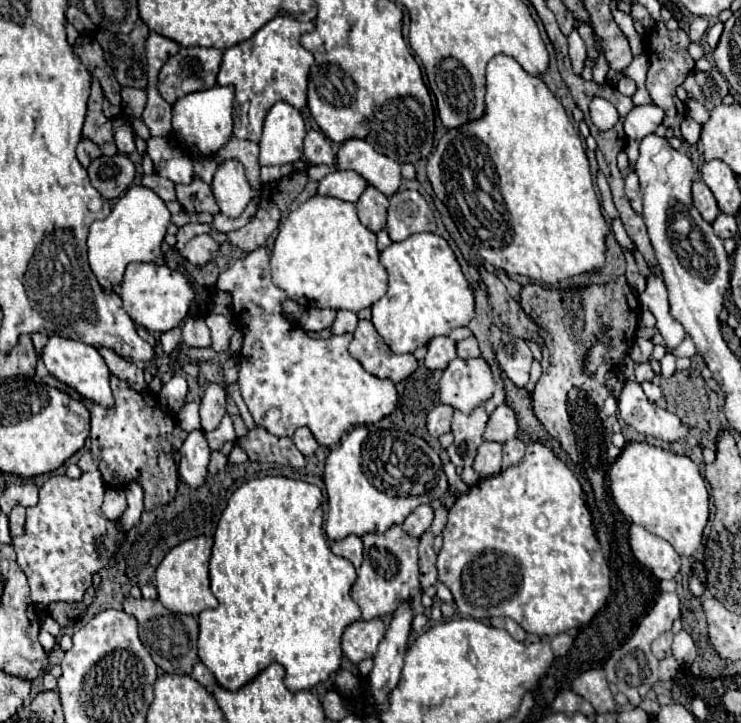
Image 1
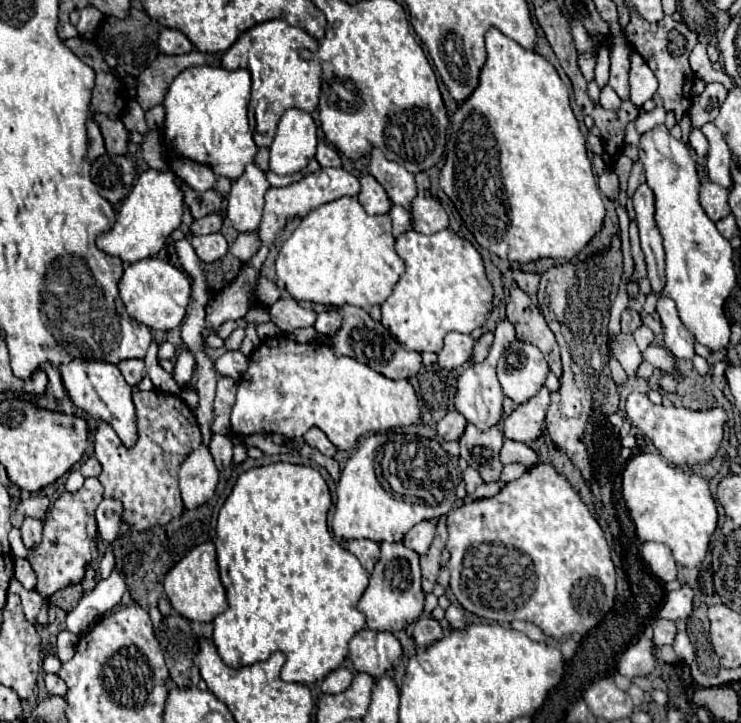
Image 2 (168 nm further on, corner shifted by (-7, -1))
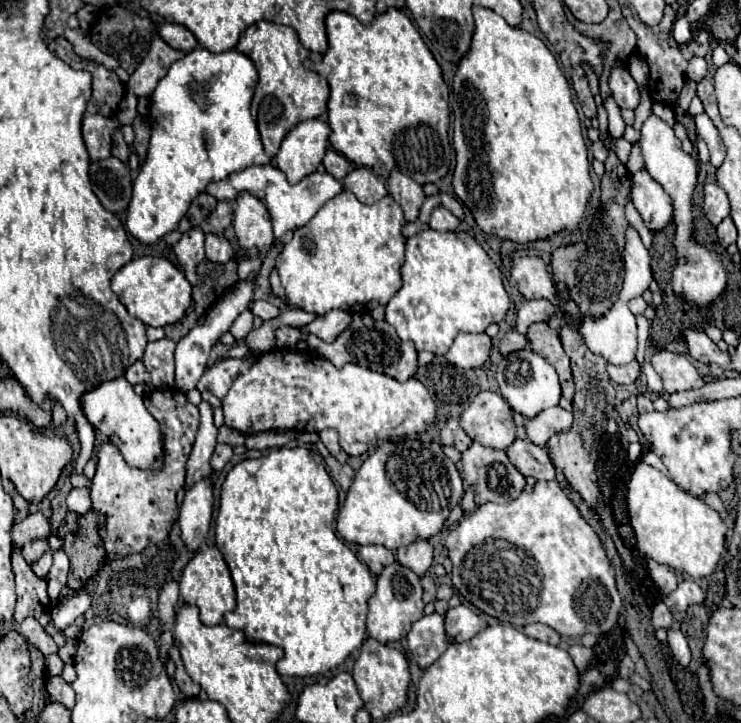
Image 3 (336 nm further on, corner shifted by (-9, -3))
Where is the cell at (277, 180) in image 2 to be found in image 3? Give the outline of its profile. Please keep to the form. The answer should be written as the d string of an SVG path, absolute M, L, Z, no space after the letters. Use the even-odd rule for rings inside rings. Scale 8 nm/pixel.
M194 49L184 59L176 61L164 79L156 85L150 103L152 115L152 139L144 167L134 181L134 193L128 205L126 229L144 245L158 243L166 233L174 231L180 219L186 215L192 199L206 189L210 181L226 179L236 171L244 171L252 165L270 165L270 157L264 153L256 121L250 112L254 85L258 73L250 57L238 51L210 53L206 49Z

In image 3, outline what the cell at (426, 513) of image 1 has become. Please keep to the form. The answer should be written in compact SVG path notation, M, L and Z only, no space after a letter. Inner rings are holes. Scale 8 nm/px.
M416 539L410 545L396 549L396 559L420 577L430 569L432 557L434 557L434 547L430 545L428 539Z

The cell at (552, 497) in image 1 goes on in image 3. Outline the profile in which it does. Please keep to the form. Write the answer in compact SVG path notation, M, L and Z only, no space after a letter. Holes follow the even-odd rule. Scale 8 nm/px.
M536 481L530 493L522 491L512 503L484 503L472 513L464 513L448 531L446 549L452 561L452 583L458 593L486 615L504 623L510 621L514 627L544 623L560 635L580 637L584 633L602 635L618 621L622 599L606 549L558 481Z

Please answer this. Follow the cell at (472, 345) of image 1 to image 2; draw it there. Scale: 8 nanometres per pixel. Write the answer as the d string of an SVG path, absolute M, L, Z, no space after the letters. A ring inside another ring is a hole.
M486 331L486 333L476 341L476 345L474 345L474 355L472 355L474 363L482 363L482 361L488 357L488 351L490 351L492 341L494 341L494 333L490 333L490 331Z

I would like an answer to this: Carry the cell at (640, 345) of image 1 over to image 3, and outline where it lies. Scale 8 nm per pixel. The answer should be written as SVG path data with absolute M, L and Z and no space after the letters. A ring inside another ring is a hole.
M662 349L652 355L650 363L656 369L656 373L662 377L666 393L686 391L686 389L692 389L698 385L700 375L684 355Z

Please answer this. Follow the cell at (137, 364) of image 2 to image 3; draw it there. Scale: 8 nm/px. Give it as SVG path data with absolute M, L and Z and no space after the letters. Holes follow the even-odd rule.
M136 361L134 365L128 367L128 371L124 373L124 377L126 377L128 383L132 383L132 385L136 385L136 383L146 383L146 381L148 381L148 371L146 371L146 367L144 367L142 361Z

